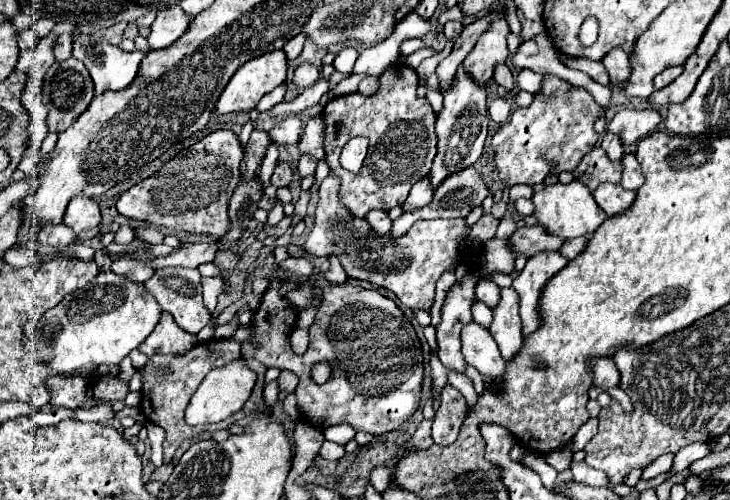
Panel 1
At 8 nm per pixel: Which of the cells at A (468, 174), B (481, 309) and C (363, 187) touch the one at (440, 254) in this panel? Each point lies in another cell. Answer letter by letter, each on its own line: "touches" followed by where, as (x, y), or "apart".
A: touches (425, 219)
B: apart
C: touches (341, 200)

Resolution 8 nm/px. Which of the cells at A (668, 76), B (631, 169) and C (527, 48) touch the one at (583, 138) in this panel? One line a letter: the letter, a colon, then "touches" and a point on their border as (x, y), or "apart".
A: apart
B: apart
C: touches (576, 85)

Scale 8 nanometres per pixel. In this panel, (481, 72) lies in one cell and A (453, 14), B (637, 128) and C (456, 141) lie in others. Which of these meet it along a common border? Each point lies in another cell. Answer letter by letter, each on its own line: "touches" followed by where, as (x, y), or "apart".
A: apart
B: apart
C: touches (472, 76)

